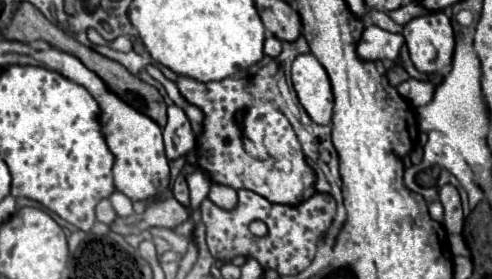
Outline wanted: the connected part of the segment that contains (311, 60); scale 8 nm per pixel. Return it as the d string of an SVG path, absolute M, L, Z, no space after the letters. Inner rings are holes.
M300 54L292 64L292 84L300 104L316 124L332 122L332 88L326 70L312 54Z

